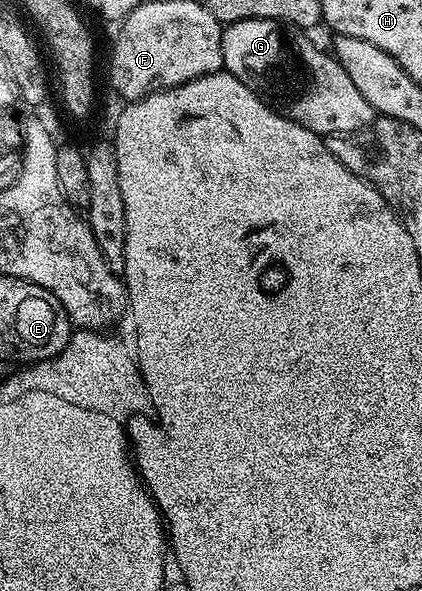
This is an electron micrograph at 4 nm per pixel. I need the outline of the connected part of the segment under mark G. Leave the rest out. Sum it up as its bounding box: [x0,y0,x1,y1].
[219,19,377,137]

